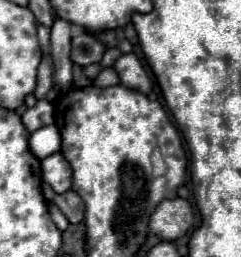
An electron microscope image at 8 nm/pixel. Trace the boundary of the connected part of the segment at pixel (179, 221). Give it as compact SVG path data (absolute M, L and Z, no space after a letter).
M173 198L163 200L155 208L155 214L151 214L149 230L161 240L175 240L181 238L191 228L191 224L193 224L191 204L183 198Z

